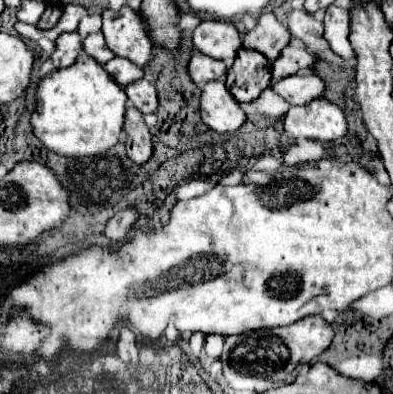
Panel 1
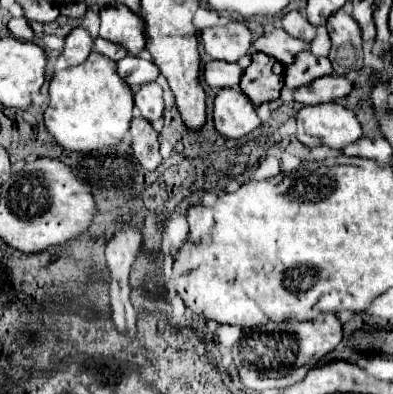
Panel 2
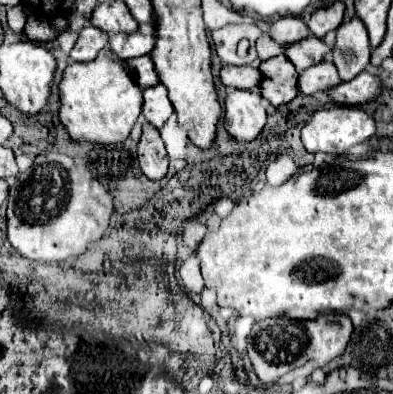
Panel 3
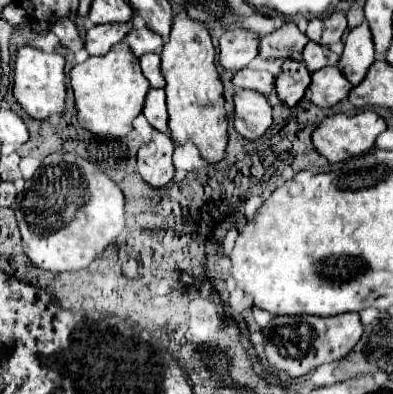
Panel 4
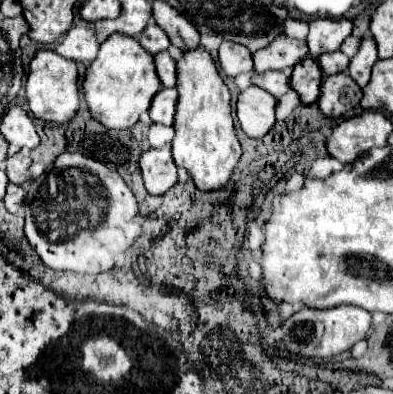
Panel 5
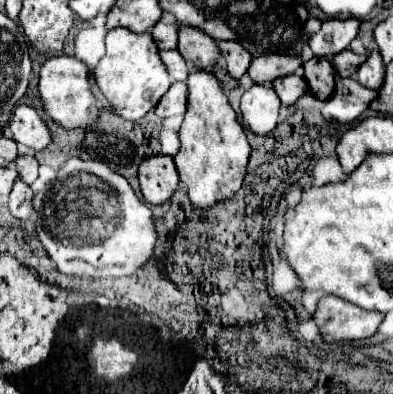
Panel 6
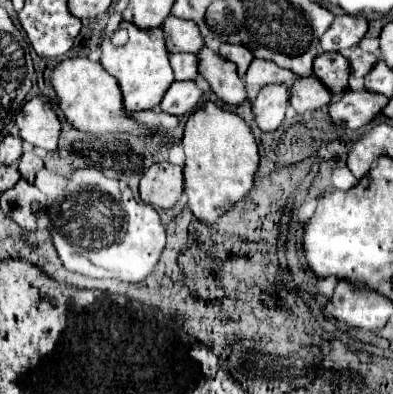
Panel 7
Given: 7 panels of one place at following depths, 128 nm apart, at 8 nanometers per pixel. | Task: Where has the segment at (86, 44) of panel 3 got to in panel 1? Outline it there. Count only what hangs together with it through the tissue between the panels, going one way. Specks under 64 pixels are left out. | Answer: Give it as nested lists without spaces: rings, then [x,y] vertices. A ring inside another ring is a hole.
[[[66,32],[58,36],[56,50],[50,58],[60,70],[54,70],[40,80],[36,88],[36,110],[30,120],[36,138],[46,148],[60,156],[76,158],[102,154],[118,144],[128,102],[124,88],[102,68],[102,64],[80,52],[82,38],[78,32]]]

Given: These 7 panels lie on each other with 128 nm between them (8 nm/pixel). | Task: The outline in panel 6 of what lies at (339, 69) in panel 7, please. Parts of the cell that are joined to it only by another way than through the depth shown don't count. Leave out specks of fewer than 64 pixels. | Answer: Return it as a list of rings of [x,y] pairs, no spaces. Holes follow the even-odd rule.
[[[312,58],[304,62],[304,76],[308,76],[308,84],[312,84],[312,94],[320,100],[328,100],[334,92],[336,70],[328,58]]]

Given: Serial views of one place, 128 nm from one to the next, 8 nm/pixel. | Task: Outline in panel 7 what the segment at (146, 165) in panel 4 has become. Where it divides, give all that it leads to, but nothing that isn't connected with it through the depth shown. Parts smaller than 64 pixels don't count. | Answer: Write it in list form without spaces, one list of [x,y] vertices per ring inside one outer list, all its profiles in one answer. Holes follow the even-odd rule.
[[[160,162],[154,164],[140,180],[140,198],[156,208],[172,208],[182,194],[182,168]]]

